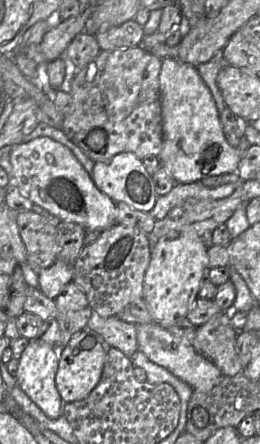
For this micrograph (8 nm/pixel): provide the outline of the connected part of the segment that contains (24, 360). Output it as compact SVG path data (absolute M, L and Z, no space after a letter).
M30 340L18 363L17 386L50 419L62 415L63 405L55 376L59 363L59 351L44 342Z

